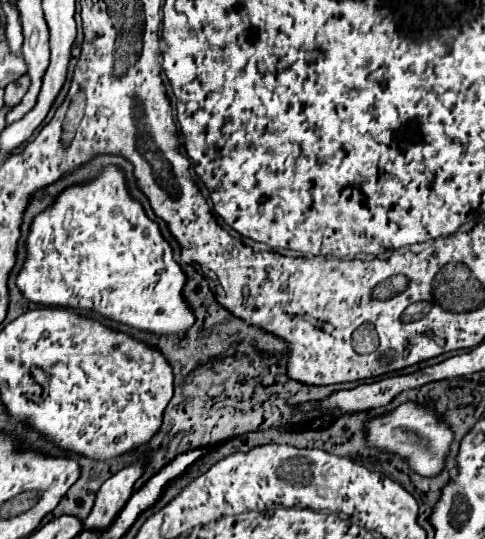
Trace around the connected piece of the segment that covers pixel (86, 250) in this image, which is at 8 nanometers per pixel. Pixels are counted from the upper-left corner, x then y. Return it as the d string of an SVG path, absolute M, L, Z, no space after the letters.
M106 165L94 179L72 183L58 193L52 205L32 219L26 249L28 255L16 277L16 285L30 303L96 311L108 321L158 335L176 333L184 337L192 323L196 323L192 305L184 297L186 273L176 261L172 245L164 239L160 225L147 217L142 205L130 195L124 169L116 165Z

